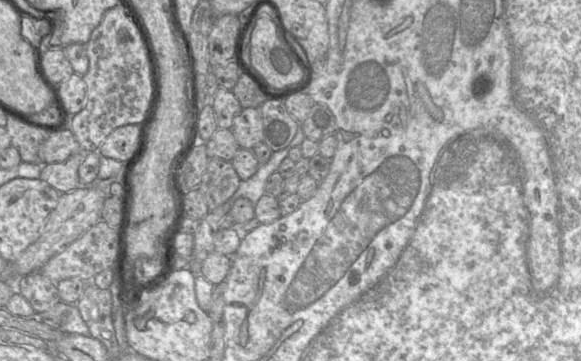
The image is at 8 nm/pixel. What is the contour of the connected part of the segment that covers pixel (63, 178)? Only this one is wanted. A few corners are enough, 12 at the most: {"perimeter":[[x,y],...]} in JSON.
{"perimeter":[[86,151],[42,165],[40,179],[61,193],[86,187],[78,168]]}

